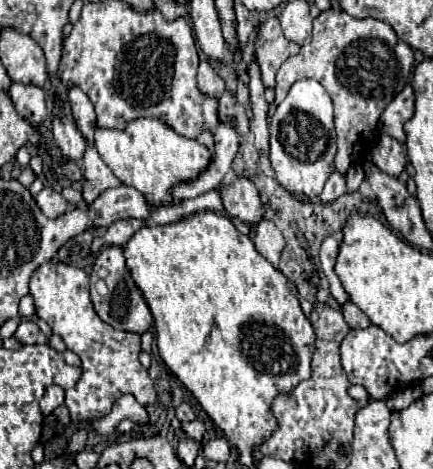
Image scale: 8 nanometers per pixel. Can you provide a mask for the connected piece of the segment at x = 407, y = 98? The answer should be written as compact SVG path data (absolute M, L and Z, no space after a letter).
M405 85L405 89L385 107L381 115L381 131L395 137L399 143L405 143L405 131L403 125L413 117L415 105L413 105L413 89L411 85Z

